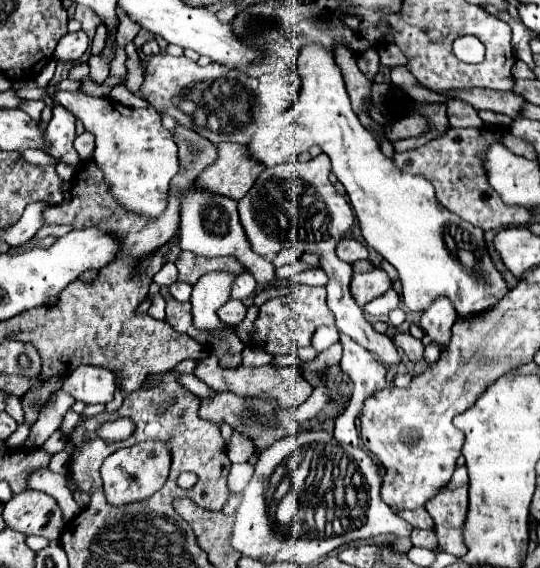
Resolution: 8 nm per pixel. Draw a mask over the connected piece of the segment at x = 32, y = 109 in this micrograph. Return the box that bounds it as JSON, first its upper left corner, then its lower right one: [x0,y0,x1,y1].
[19,101,45,121]

